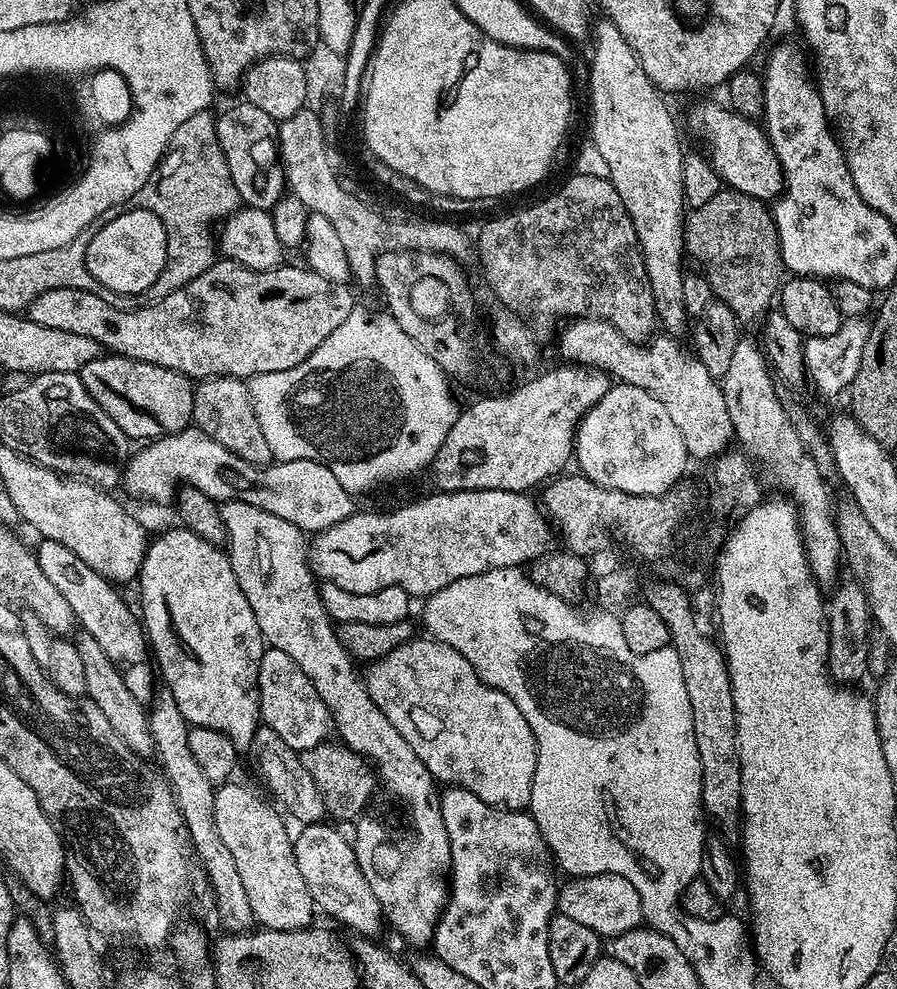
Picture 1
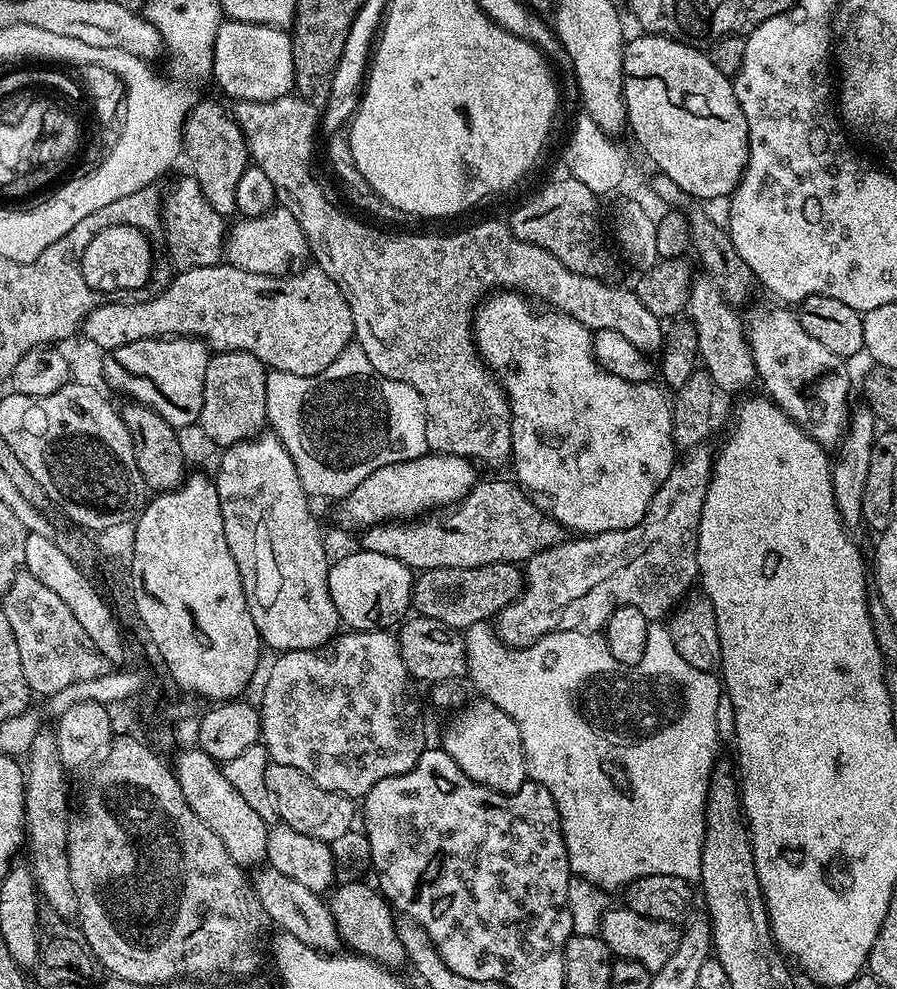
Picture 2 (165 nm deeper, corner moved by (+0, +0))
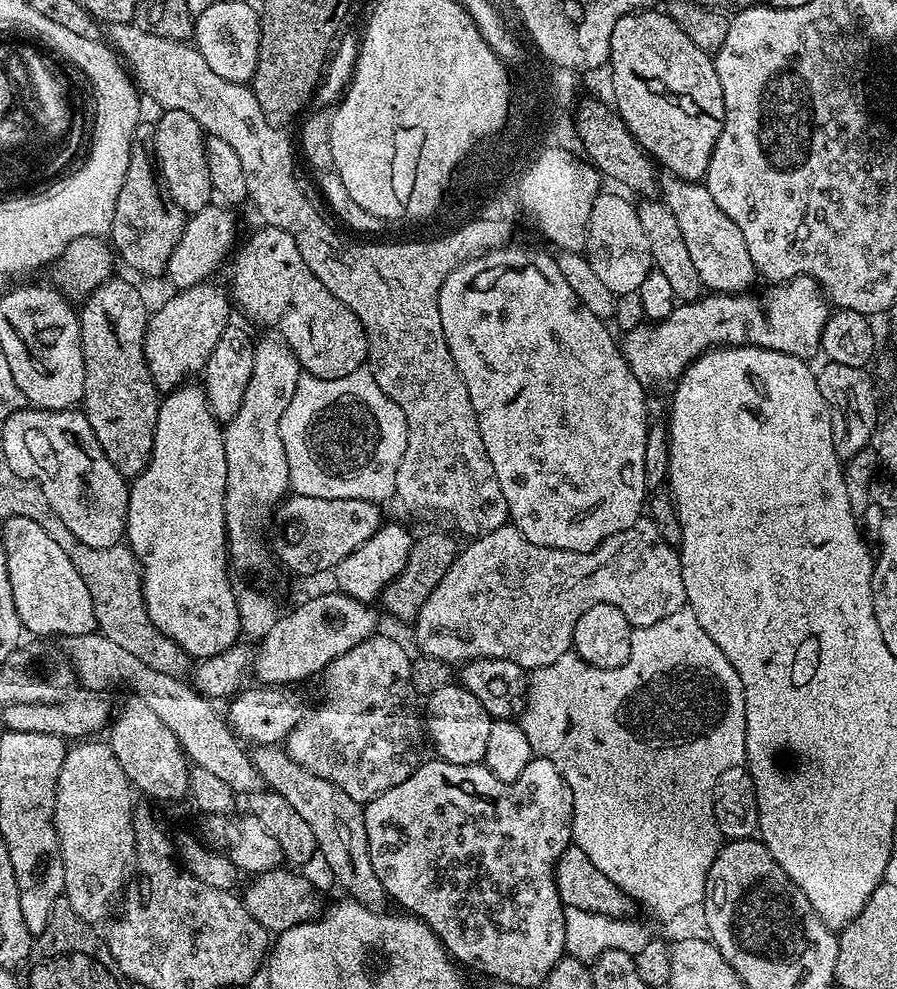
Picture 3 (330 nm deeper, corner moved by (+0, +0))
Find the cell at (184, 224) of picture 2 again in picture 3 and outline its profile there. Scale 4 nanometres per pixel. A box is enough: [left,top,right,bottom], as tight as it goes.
[110,147,186,277]

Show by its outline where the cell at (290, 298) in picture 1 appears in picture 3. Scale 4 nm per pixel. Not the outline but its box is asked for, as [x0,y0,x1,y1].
[230,226,368,380]

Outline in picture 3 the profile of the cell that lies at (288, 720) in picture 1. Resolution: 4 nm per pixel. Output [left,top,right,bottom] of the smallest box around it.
[286,634,426,802]

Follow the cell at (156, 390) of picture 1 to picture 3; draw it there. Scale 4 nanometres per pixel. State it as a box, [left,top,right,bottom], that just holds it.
[144,283,234,393]

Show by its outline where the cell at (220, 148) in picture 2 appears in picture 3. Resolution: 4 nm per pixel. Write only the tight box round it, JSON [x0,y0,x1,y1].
[150,110,214,214]

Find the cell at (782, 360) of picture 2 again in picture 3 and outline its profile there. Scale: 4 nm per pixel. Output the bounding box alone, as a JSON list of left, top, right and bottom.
[658,174,758,294]

